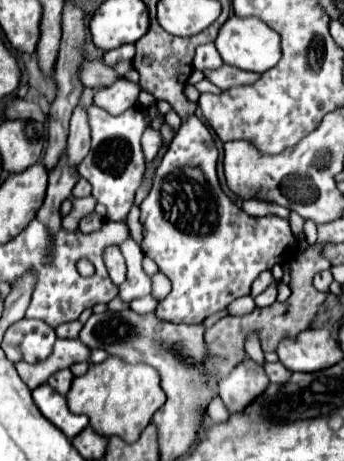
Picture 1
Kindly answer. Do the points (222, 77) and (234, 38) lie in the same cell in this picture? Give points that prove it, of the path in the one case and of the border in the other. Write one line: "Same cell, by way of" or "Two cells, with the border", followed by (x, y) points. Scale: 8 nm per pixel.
Two cells, with the border (224, 64), (233, 67), (238, 67), (243, 71), (250, 71), (253, 73), (260, 74)

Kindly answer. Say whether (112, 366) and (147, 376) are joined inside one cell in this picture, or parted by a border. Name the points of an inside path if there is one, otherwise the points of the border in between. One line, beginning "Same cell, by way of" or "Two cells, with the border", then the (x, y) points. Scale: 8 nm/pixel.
Same cell, by way of (130, 368)

